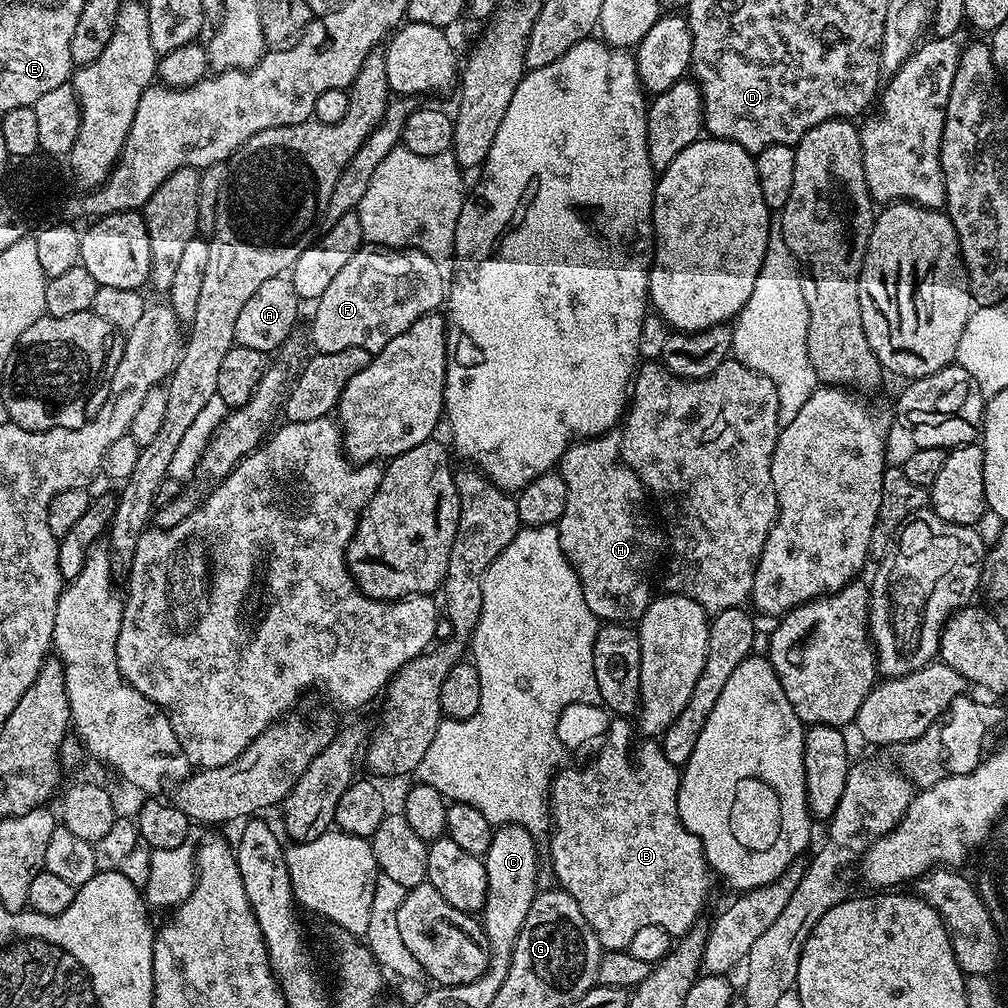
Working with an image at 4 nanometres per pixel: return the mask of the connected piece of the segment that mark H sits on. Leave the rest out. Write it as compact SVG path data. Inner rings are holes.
M615 431L605 432L602 436L591 436L588 440L578 440L575 444L572 444L569 446L567 450L564 451L564 456L560 459L560 463L558 465L558 471L563 478L563 480L566 482L566 490L568 493L566 494L566 510L562 514L562 518L558 522L558 527L560 530L560 545L562 546L562 550L564 551L564 557L568 559L572 563L572 568L575 570L575 572L578 574L578 578L580 579L580 585L582 586L582 594L586 598L586 606L590 606L590 610L593 614L595 614L597 621L600 622L636 622L639 621L640 615L643 614L644 609L648 607L648 604L651 600L654 599L654 591L652 592L652 584L650 581L648 581L648 575L652 572L652 567L656 564L656 559L660 556L660 551L665 551L666 548L666 536L665 533L662 531L661 525L658 523L656 525L656 520L654 517L652 517L652 512L650 509L648 509L648 504L650 505L650 496L649 493L646 491L644 487L644 483L640 480L640 477L636 475L635 472L631 472L626 465L624 465L624 461L620 459L620 436L617 435Z

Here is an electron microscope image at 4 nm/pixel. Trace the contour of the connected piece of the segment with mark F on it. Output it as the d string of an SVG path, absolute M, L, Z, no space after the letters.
M362 246L342 266L342 270L330 281L326 294L315 301L316 313L312 316L312 344L316 352L334 354L334 350L350 350L350 346L362 346L373 354L381 352L402 330L410 330L418 318L437 311L446 300L446 276L440 273L441 265L431 260L424 252L402 248Z

